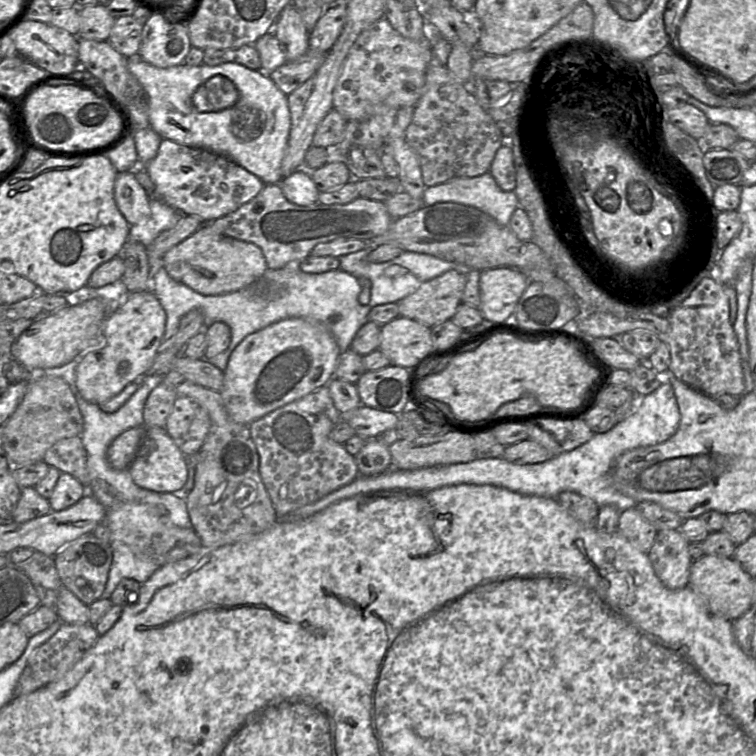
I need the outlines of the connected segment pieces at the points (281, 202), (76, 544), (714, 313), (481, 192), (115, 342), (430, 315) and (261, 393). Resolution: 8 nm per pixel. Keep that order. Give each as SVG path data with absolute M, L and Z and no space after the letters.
M265 184L253 199L231 213L206 222L202 227L257 245L263 252L268 268L279 269L289 264L298 266L319 243L340 238L372 242L389 229L393 220L383 201L360 196L347 204L324 204L317 201L302 206L290 202L284 196L280 184Z
M92 533L86 534L69 542L53 558L62 585L80 601L90 605L95 600L102 598L113 560L113 550L110 543L97 539Z
M717 277L703 279L690 296L669 316L670 331L664 337L664 342L670 350L668 374L710 397L724 394L742 396L745 384L741 356L733 325L729 322L729 315L729 300L724 292L724 284Z
M489 172L472 178L453 178L447 182L426 187L423 202L424 206L440 202L454 202L471 206L488 214L502 226L509 225L513 212L519 207L514 191L502 190Z
M151 289L131 292L121 305L105 320L100 342L87 350L74 370L74 381L80 395L88 402L101 404L119 394L128 384L147 375L154 358L164 347L166 313Z
M449 270L423 282L414 293L400 300L399 315L429 328L451 320L462 304L465 285L465 274Z
M286 318L245 337L231 353L220 395L226 411L236 423L249 425L268 413L301 399L327 385L335 376L341 351L329 331L306 318Z

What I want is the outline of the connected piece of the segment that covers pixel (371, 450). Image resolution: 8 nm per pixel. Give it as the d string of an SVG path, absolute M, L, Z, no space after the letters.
M377 439L367 440L354 457L360 476L376 476L392 467L389 446Z

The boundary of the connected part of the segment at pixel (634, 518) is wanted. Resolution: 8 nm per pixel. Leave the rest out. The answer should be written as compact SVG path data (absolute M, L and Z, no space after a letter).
M635 507L620 513L617 532L648 555L658 530Z

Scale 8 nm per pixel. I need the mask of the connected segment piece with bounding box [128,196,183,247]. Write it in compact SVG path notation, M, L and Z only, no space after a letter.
M149 196L150 215L140 224L130 226L128 239L140 242L145 247L164 230L173 227L183 215L157 197Z

